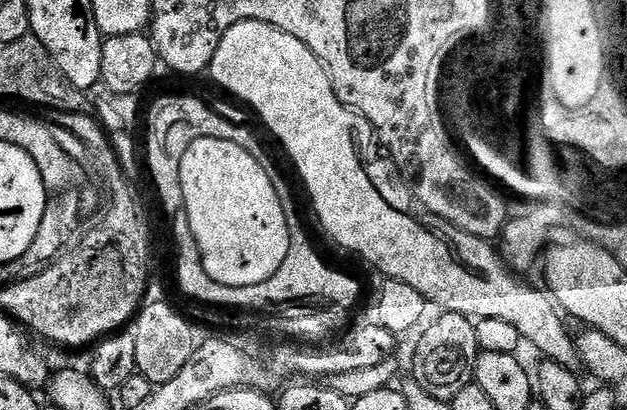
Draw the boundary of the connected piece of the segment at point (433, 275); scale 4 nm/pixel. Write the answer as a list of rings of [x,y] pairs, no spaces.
[[[257,20],[230,26],[222,42],[218,42],[218,50],[214,50],[211,76],[213,82],[221,84],[230,95],[249,104],[260,115],[261,122],[280,139],[297,174],[304,179],[304,188],[312,199],[312,208],[316,211],[321,226],[328,231],[328,236],[334,243],[369,260],[378,271],[385,272],[383,275],[387,279],[414,286],[418,294],[426,297],[429,305],[436,307],[437,304],[437,309],[457,312],[476,322],[484,319],[508,322],[518,330],[521,341],[525,345],[533,344],[544,360],[553,360],[555,364],[573,370],[581,367],[573,333],[568,333],[568,328],[564,325],[565,317],[547,291],[539,292],[528,284],[519,284],[501,253],[495,247],[492,249],[493,245],[489,241],[479,240],[477,236],[458,230],[437,216],[428,216],[425,224],[418,217],[412,216],[413,205],[406,195],[405,182],[400,177],[396,164],[383,155],[375,156],[378,144],[370,122],[352,108],[346,107],[338,94],[334,94],[328,69],[305,44],[294,38],[294,34],[286,34]]]

